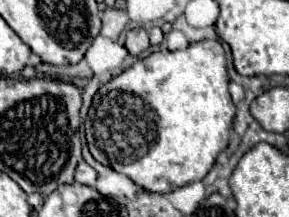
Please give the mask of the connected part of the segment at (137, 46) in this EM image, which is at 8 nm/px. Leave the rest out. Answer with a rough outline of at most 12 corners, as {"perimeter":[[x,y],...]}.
{"perimeter":[[144,27],[128,31],[124,47],[138,57],[150,47]]}

